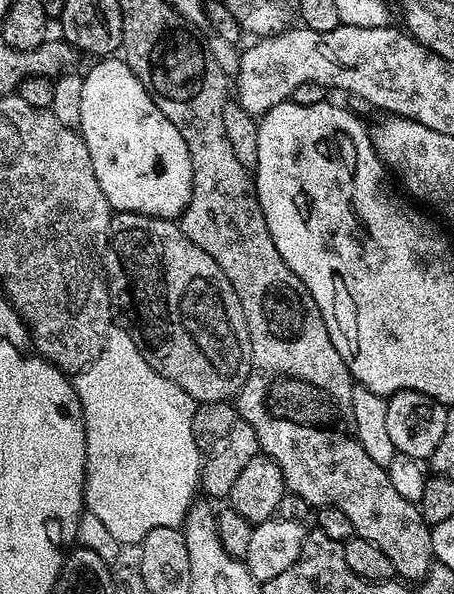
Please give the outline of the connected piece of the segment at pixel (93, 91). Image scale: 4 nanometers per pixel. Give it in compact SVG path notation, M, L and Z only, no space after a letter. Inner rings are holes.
M105 57L94 63L97 64L83 75L83 102L79 109L81 118L79 134L87 145L87 153L91 153L91 169L95 169L95 177L99 181L99 189L103 189L103 197L107 197L109 206L114 212L130 211L160 219L176 220L184 213L187 201L191 197L191 157L187 153L187 145L183 141L183 137L179 137L179 129L175 129L175 125L171 125L171 121L167 121L167 117L163 117L163 113L159 113L155 101L151 101L147 89L143 89L139 77L135 77L135 73L131 73L129 64L124 58Z

